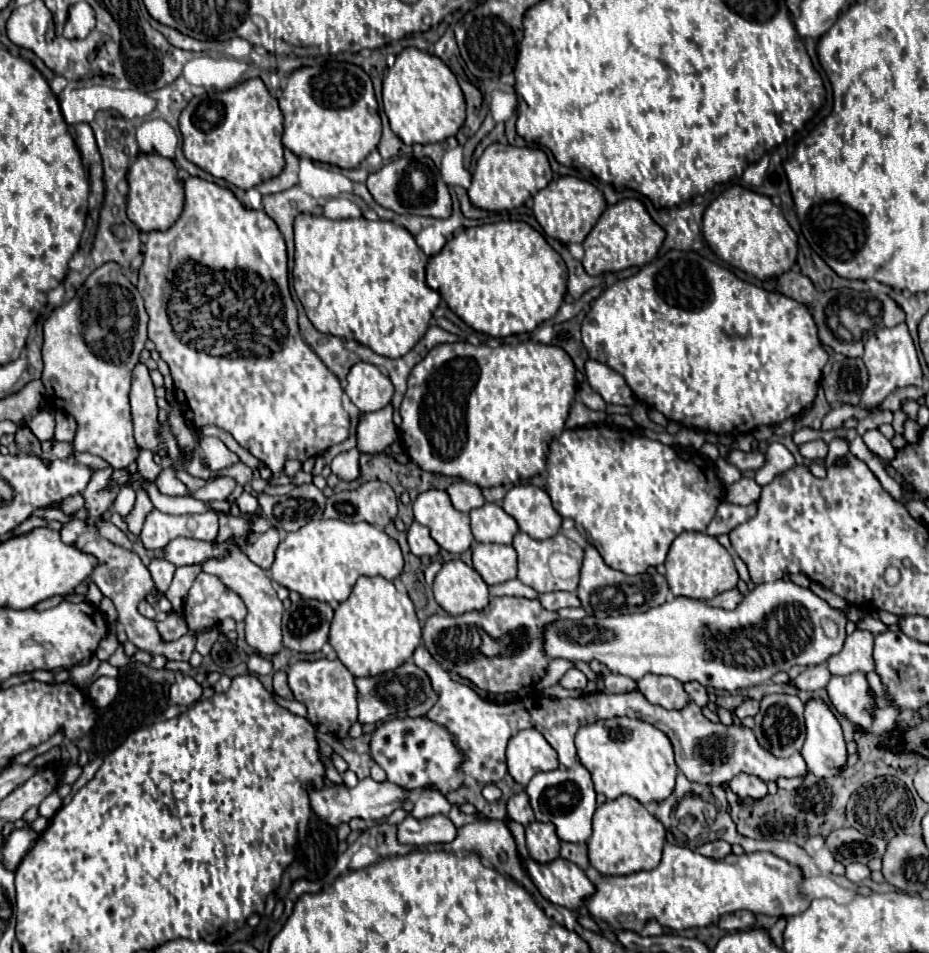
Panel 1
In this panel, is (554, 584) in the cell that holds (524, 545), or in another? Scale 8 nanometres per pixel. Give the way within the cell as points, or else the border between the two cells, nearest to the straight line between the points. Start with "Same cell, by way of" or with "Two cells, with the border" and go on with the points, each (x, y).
Same cell, by way of (537, 566)

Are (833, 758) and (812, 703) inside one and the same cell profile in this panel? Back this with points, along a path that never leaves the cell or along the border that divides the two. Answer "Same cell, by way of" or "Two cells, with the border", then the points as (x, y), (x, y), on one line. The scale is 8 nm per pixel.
Same cell, by way of (826, 718)

